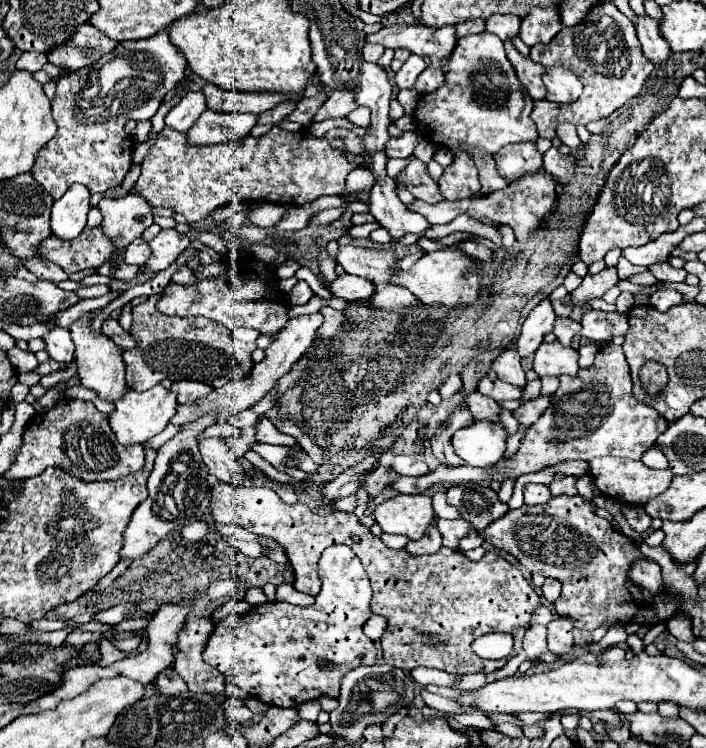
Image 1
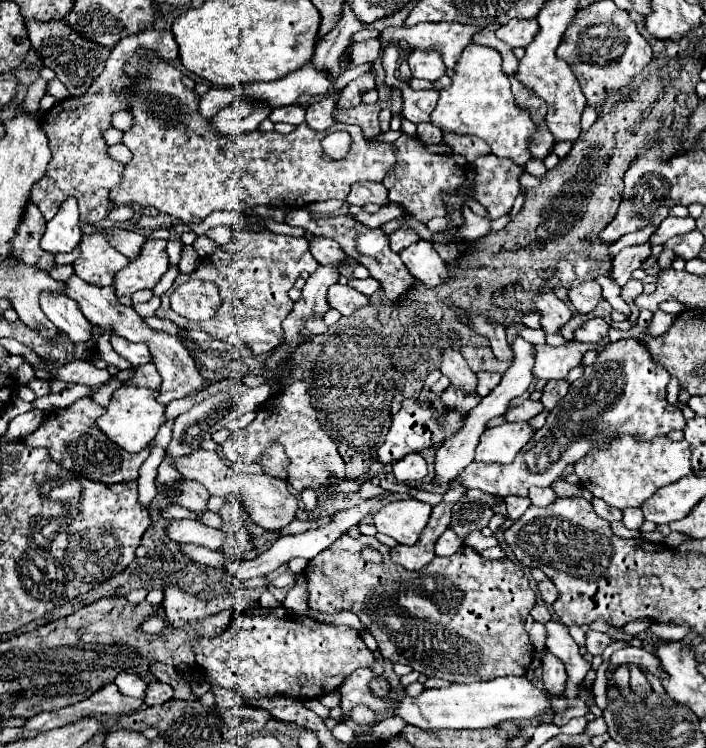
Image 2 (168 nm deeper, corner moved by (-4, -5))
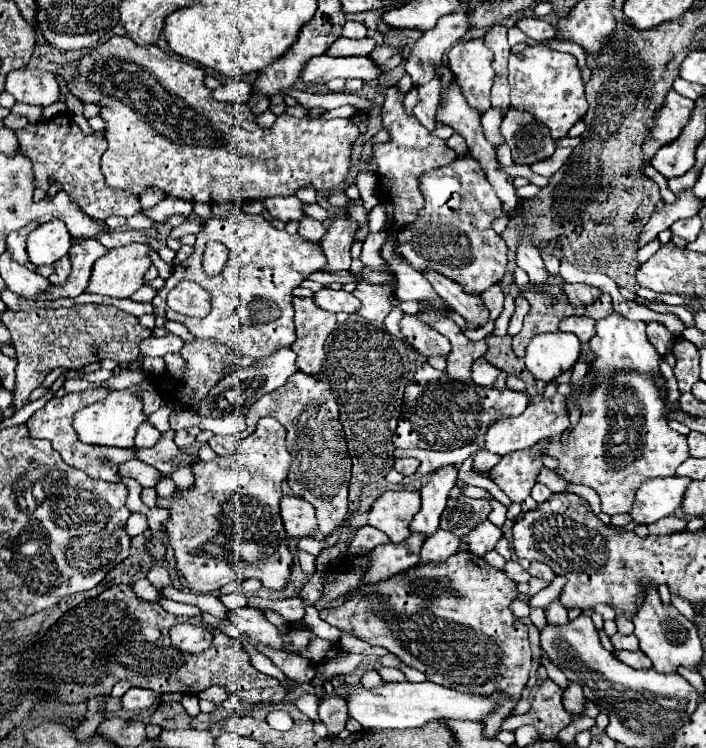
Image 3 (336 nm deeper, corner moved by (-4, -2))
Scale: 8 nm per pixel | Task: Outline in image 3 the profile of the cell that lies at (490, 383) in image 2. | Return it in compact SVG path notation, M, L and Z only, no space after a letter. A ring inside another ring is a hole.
M478 358L472 366L472 380L478 384L478 386L484 386L484 388L492 388L496 378L500 376L502 370L498 370L496 366L492 366L490 362L486 362L484 358Z

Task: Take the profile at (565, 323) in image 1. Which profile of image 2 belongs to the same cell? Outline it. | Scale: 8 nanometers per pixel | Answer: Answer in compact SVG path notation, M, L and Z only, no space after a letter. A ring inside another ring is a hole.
M542 287L542 291L536 291L534 295L536 301L536 309L540 313L540 325L546 333L558 333L562 325L566 325L572 317L570 309L566 307L564 301L560 301L554 291L550 291L548 287Z

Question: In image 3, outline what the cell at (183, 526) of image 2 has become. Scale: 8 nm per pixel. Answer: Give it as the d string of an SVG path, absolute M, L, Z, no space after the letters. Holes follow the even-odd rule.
M98 386L98 388L90 388L90 390L66 394L66 396L62 396L62 398L54 398L54 400L50 400L42 410L38 410L38 412L32 414L32 418L26 422L28 432L30 432L32 438L46 438L46 440L50 440L50 442L52 442L52 448L54 448L56 452L60 452L60 456L62 456L62 460L64 460L66 464L70 464L70 466L74 466L74 468L78 468L78 470L84 470L88 476L100 478L100 480L106 480L106 482L122 482L122 484L128 488L128 492L130 492L126 506L128 506L132 512L146 512L148 524L150 524L150 530L152 530L152 532L164 532L164 526L166 526L166 522L168 522L168 518L170 518L170 516L168 516L168 510L162 510L162 508L154 508L154 510L152 510L152 508L144 506L142 500L140 500L142 486L140 486L136 480L118 474L120 464L124 464L126 460L136 458L136 448L112 448L112 446L90 446L90 444L84 444L84 442L78 438L78 434L76 434L76 430L74 430L74 426L72 426L74 414L76 414L78 410L82 410L82 408L86 408L86 406L98 402L98 400L104 400L108 394L110 394L110 390L108 390L106 386Z

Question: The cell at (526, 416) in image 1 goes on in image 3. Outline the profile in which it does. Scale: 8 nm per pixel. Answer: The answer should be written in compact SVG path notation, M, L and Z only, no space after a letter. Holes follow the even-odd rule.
M446 376L426 386L412 384L404 390L402 416L392 438L394 448L454 450L484 436L488 424L502 416L518 416L530 404L528 394L496 388L478 388L474 382L454 382Z

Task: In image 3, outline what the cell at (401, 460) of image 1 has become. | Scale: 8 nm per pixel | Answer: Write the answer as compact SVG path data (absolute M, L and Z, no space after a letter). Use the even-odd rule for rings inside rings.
M400 458L400 460L394 462L394 468L404 476L414 476L418 472L418 468L420 468L420 460L416 460L416 458Z

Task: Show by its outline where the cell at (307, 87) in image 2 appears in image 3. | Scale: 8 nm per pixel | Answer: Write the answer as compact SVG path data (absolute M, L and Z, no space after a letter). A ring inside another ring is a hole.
M328 54L314 56L302 68L300 78L306 84L326 84L334 78L362 78L364 82L378 78L382 72L374 66L368 56L354 58L332 58Z

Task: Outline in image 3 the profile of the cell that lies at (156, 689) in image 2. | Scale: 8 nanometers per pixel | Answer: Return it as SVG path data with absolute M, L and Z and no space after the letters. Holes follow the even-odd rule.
M130 688L122 696L122 704L124 704L126 710L144 710L144 708L150 708L150 706L158 704L160 698L162 698L160 692L144 690L144 688Z

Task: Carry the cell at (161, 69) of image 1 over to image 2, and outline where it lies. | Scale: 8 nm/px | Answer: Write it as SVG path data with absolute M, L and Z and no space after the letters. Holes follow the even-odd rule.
M146 29L136 35L130 35L122 39L116 47L112 47L112 55L108 57L106 69L100 77L94 79L92 87L82 97L70 97L64 101L58 101L50 111L42 115L42 129L46 131L48 145L52 151L52 159L48 163L46 175L32 187L32 203L42 211L44 219L50 221L64 199L76 197L80 207L80 219L88 223L98 223L108 217L112 207L108 205L108 193L114 185L120 183L124 165L110 159L106 153L106 141L102 139L102 133L112 127L110 117L116 111L124 111L128 107L128 99L124 99L122 91L130 87L134 81L124 75L126 61L134 55L138 47L152 49L160 59L176 63L178 59L178 45L174 41L174 35L170 31L154 31Z

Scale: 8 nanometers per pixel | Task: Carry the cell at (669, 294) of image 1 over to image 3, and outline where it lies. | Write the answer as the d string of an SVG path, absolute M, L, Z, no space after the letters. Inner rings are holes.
M650 322L646 327L646 333L650 342L658 348L658 352L662 352L662 356L668 354L672 350L672 344L676 342L676 338L660 322Z

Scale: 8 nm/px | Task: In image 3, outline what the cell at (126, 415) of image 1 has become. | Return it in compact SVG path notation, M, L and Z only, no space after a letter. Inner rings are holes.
M144 378L140 384L124 388L124 390L112 390L104 402L96 402L88 408L82 408L74 416L74 430L78 432L80 440L86 444L102 444L102 446L118 446L118 448L132 448L134 436L140 428L140 424L148 422L148 416L142 408L140 392L144 390L156 390L156 382L150 378Z

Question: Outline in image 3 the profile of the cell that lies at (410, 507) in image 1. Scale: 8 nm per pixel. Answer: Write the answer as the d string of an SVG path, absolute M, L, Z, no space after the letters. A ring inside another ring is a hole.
M400 490L400 492L384 492L370 508L370 514L368 514L368 524L382 530L384 534L388 534L388 538L392 542L402 542L406 540L412 532L410 532L410 522L414 518L414 514L418 512L420 508L420 492L406 492L406 490Z

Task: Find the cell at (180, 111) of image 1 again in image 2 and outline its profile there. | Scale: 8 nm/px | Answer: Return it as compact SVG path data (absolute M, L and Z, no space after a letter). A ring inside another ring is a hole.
M212 87L200 99L200 113L206 119L212 119L220 109L234 103L234 99L242 97L242 87Z

